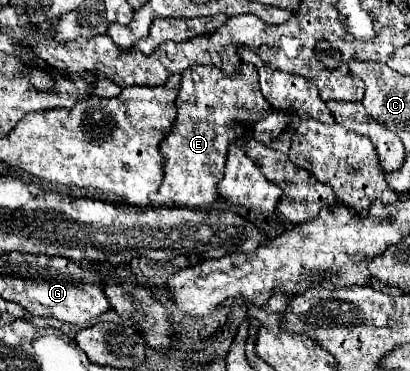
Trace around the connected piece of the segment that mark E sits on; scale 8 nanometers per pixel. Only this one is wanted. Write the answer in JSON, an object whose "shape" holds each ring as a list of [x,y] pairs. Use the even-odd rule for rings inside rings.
{"shape":[[[242,63],[240,79],[224,75],[224,71],[214,65],[194,65],[182,73],[176,107],[176,125],[160,147],[160,153],[164,153],[166,159],[164,181],[151,201],[160,205],[210,207],[218,199],[218,181],[224,175],[228,145],[238,133],[248,133],[248,129],[252,129],[252,125],[268,113],[270,103],[260,93],[254,65]]]}

